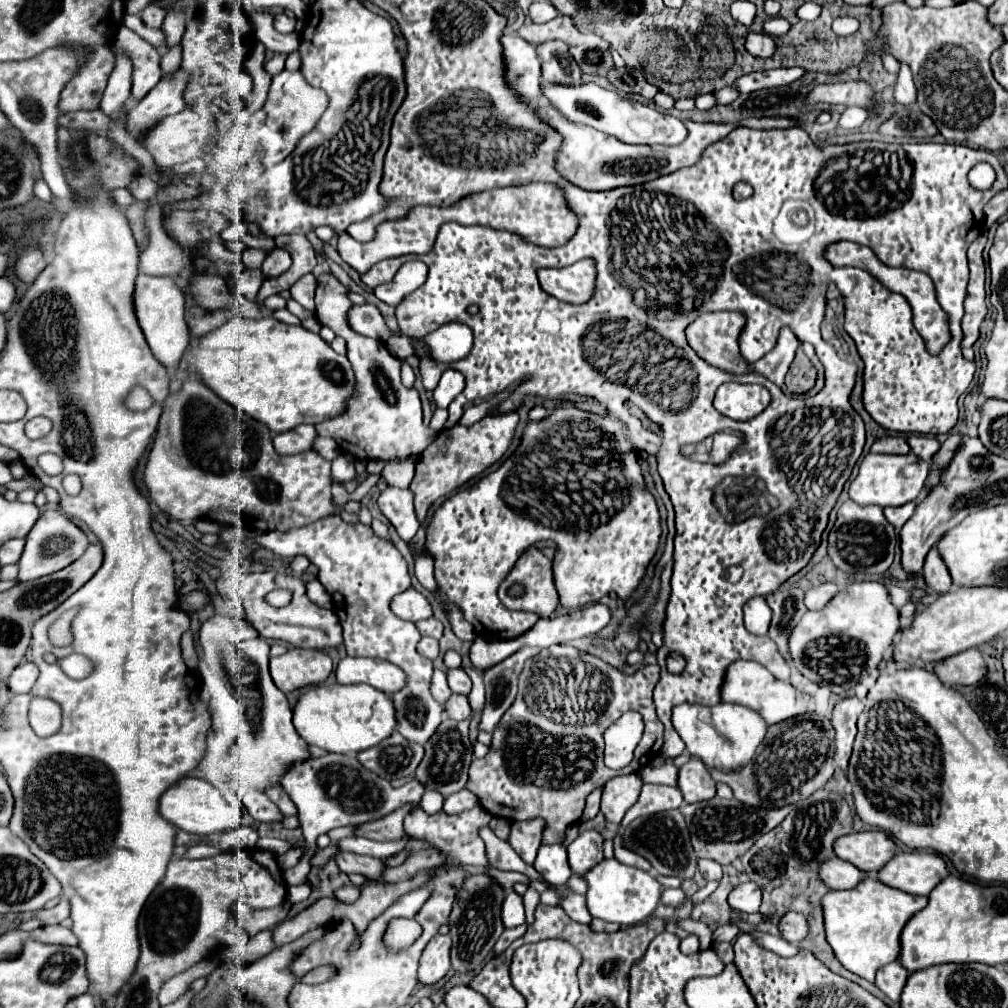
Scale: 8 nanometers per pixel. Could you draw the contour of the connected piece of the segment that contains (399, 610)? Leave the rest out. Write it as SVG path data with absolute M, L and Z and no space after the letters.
M408 588L392 600L392 612L402 620L418 622L432 616L432 606L420 592L416 592L414 588Z

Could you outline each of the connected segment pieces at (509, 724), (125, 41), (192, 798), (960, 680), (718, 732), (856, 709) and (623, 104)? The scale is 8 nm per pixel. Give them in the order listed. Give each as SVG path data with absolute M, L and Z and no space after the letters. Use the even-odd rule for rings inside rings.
M570 644L550 646L542 650L532 660L526 660L524 670L520 674L518 696L502 716L500 726L496 726L496 730L492 732L494 746L490 744L488 754L482 760L474 760L470 764L468 790L478 796L480 806L488 810L492 816L514 820L514 822L542 818L546 822L542 830L542 844L562 844L566 838L566 828L580 820L586 796L592 790L602 788L610 778L618 774L638 772L642 766L650 764L660 754L664 726L658 720L654 702L652 702L652 690L658 682L658 676L660 676L658 664L644 666L636 674L628 676L618 672L610 664L602 662L600 658L576 650ZM626 710L636 710L644 716L644 724L646 724L644 738L634 750L632 768L610 770L604 764L602 734Z
M126 26L118 28L118 32L114 34L114 38L110 42L110 48L114 50L114 54L130 56L132 66L134 66L132 96L136 100L144 98L148 94L148 90L152 90L162 78L158 50Z
M186 776L174 786L170 786L162 798L160 798L160 812L166 820L170 820L180 830L192 832L192 834L212 834L212 832L224 832L234 830L242 822L242 810L230 806L224 796L206 780Z
M978 648L960 652L952 658L946 658L946 662L938 662L934 666L936 676L946 686L968 686L976 684L988 674L988 666L980 654Z
M720 702L716 706L680 704L674 708L672 722L676 732L684 740L686 750L692 756L700 758L708 768L726 774L744 768L752 760L758 744L764 740L768 730L768 724L756 710L742 704L726 704L726 702Z
M842 698L834 706L834 716L832 716L832 726L836 730L834 760L842 770L848 768L848 760L852 754L852 742L856 736L856 718L860 712L862 712L862 704L858 698Z
M542 82L542 94L550 100L550 104L568 120L574 124L586 124L592 126L604 134L610 134L614 138L620 138L628 144L666 144L676 146L684 142L686 138L686 126L682 120L658 112L652 106L640 104L636 100L622 98L614 90L606 90L598 86L596 82L582 82L578 86L566 86L566 84L548 84Z

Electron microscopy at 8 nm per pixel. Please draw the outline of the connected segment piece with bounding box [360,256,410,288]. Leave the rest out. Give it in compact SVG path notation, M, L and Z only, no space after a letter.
M398 256L398 258L388 258L388 260L384 260L384 262L378 262L378 264L374 264L366 274L362 274L360 280L362 280L364 284L368 284L370 288L376 288L376 286L382 284L382 282L390 282L392 276L396 274L396 270L398 270L404 262L408 262L408 260L410 260L408 256Z

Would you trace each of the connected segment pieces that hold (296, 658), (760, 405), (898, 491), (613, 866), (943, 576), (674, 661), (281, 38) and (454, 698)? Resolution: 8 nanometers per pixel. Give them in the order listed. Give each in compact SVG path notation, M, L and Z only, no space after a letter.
M292 648L282 656L270 658L270 676L284 694L306 686L322 684L330 672L330 656L318 650Z
M722 384L714 398L714 408L732 420L750 420L760 414L770 402L770 392L764 386L752 384Z
M912 452L906 456L866 454L866 458L860 464L856 480L852 480L850 484L850 498L860 506L870 506L870 504L878 504L882 508L902 506L906 502L914 502L920 496L926 476L928 476L928 464L916 458Z
M604 858L600 864L596 864L584 876L588 880L586 902L588 902L590 914L594 918L602 918L606 922L616 922L616 924L624 924L624 926L632 926L632 924L640 924L640 922L648 920L656 912L662 890L664 890L664 886L650 872L634 868L634 866L626 866L626 864L618 862L616 858L612 858L612 860Z
M932 548L932 550L928 552L922 574L924 574L926 584L928 584L934 592L938 592L938 594L950 592L952 580L950 580L950 574L948 574L944 562L940 562L940 556L936 554L936 548Z
M670 652L668 658L666 658L666 666L668 666L668 672L670 674L680 674L686 666L686 660L680 652Z
M252 12L250 22L254 28L254 36L266 46L266 50L272 50L274 54L278 54L278 52L290 54L292 50L296 50L300 46L298 34L280 34L272 26L272 20L274 20L274 14L270 14L270 12Z
M452 694L444 708L446 708L448 718L452 718L452 720L466 720L472 714L472 708L468 704L468 698L466 696L460 696L460 694Z

